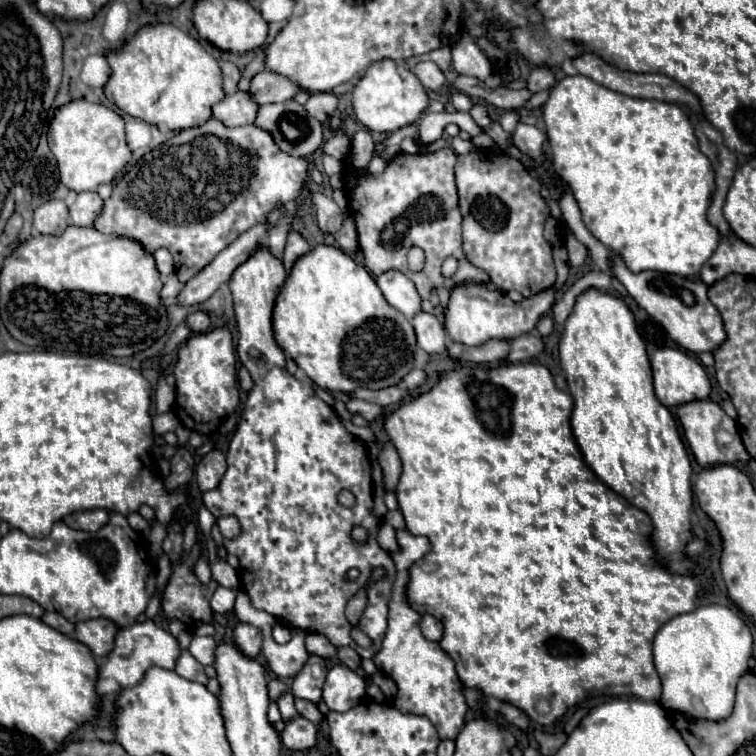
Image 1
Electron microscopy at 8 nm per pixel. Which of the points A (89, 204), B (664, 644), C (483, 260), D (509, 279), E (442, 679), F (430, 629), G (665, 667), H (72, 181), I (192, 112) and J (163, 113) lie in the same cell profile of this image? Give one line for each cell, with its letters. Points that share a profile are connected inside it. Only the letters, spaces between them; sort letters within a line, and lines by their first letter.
A
B G
C D
E
F
H
I J

